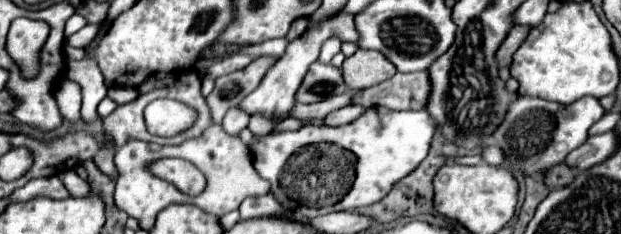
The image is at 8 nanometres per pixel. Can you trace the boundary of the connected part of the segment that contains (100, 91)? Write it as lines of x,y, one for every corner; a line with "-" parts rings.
82,58
78,62
68,62
66,78
74,80
74,82
78,82
82,86
82,94
84,94
82,120
86,124
96,122
96,118
98,118
96,106
106,97
108,92
98,66
88,58

